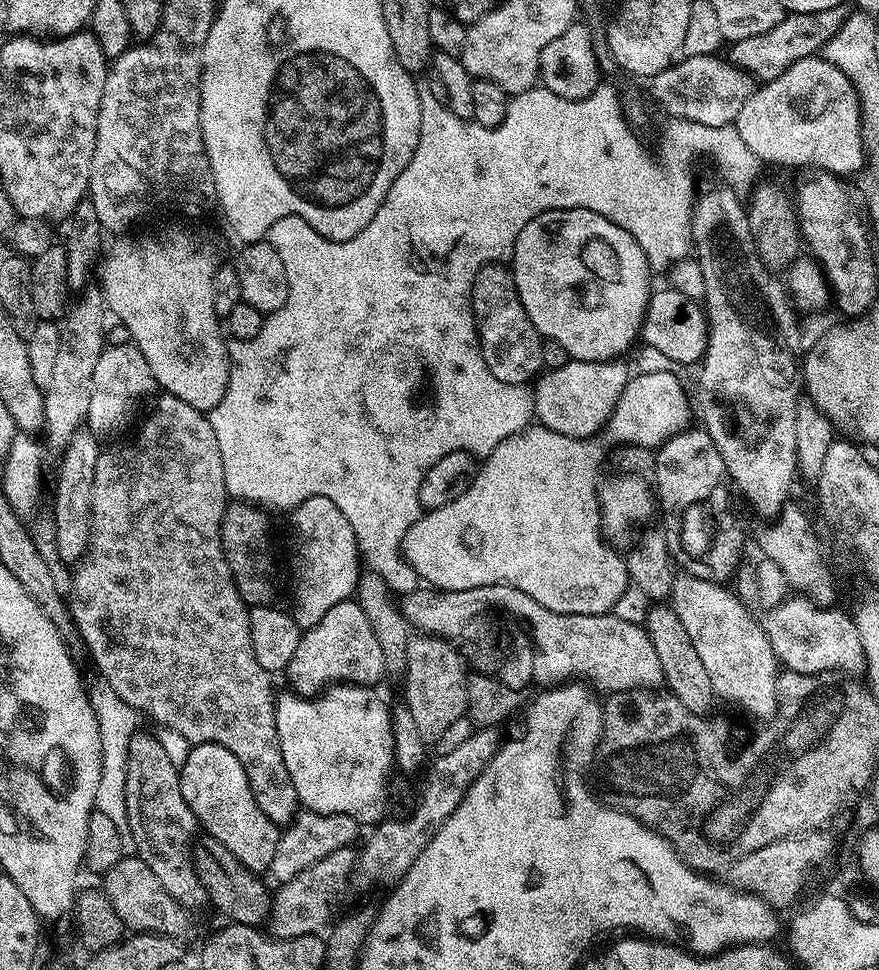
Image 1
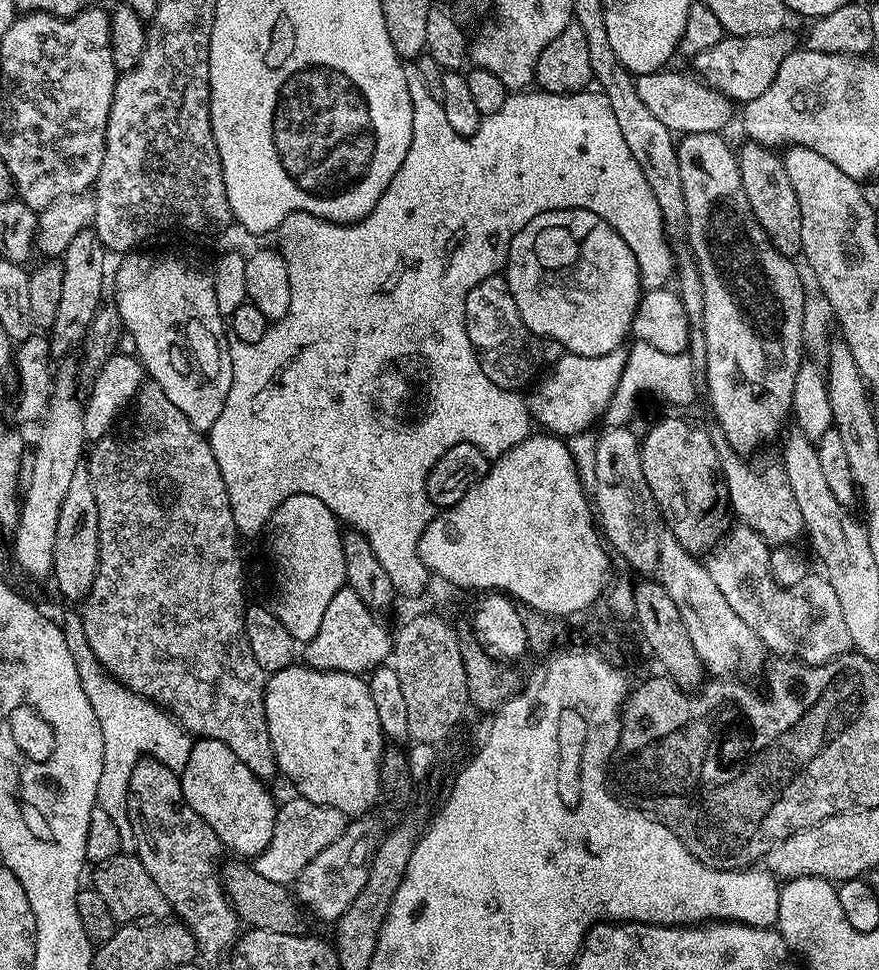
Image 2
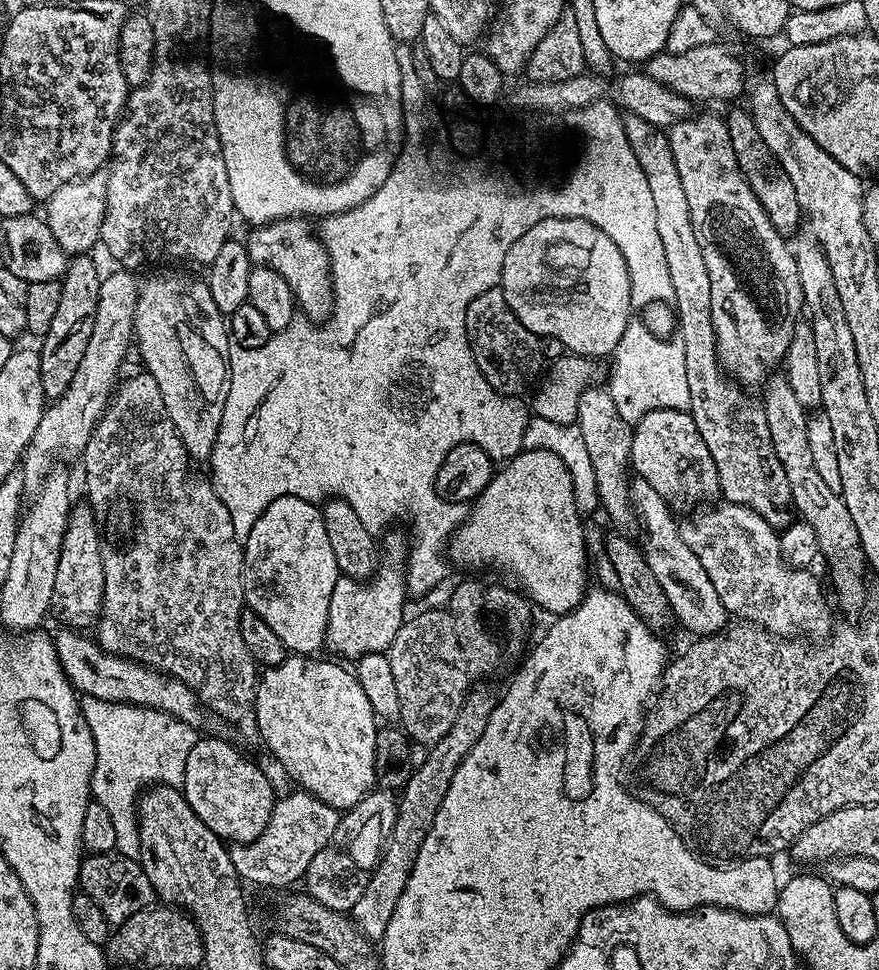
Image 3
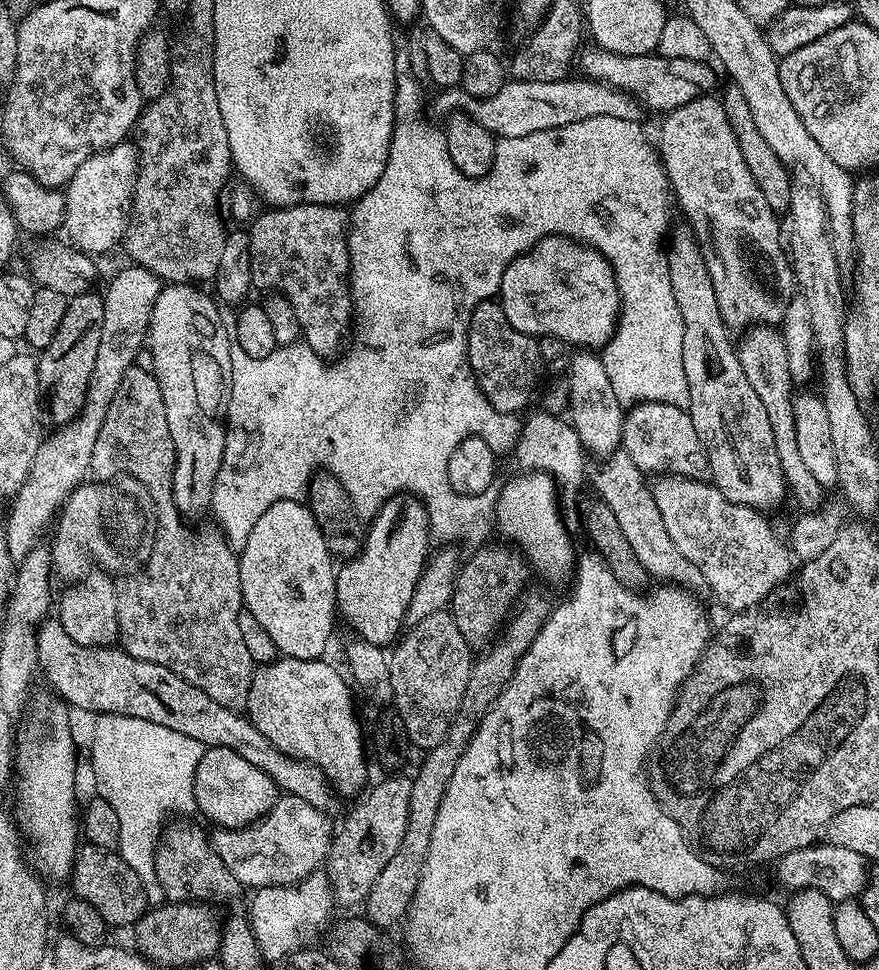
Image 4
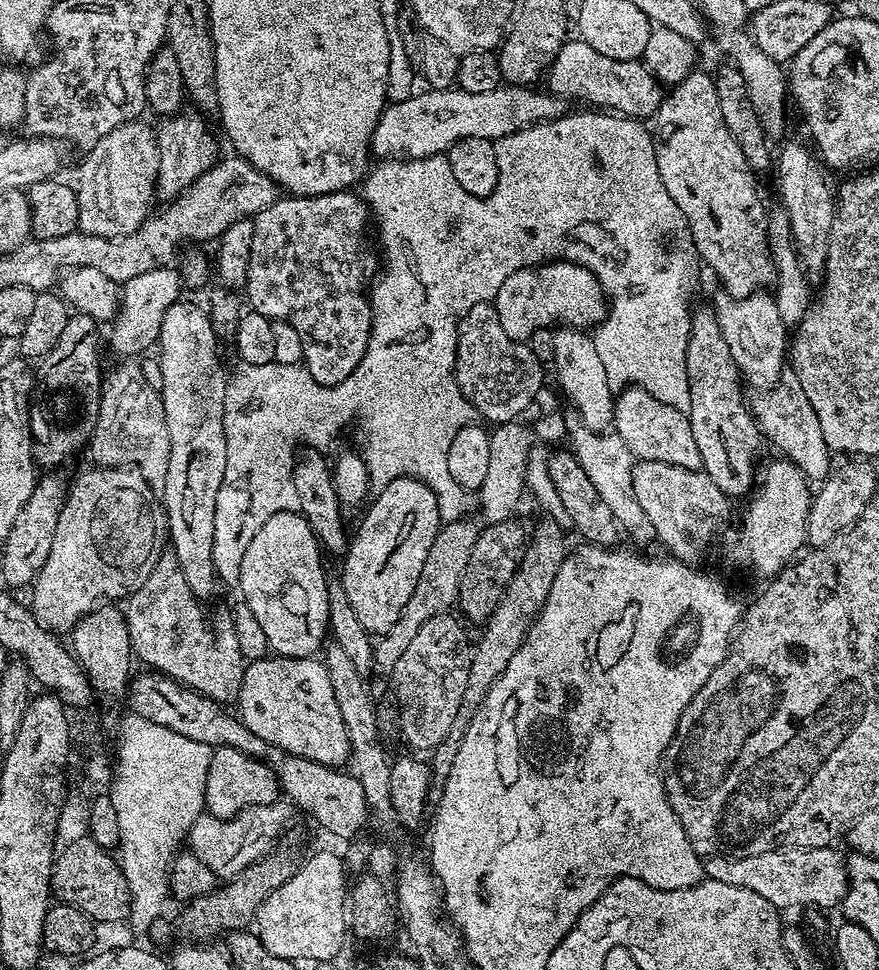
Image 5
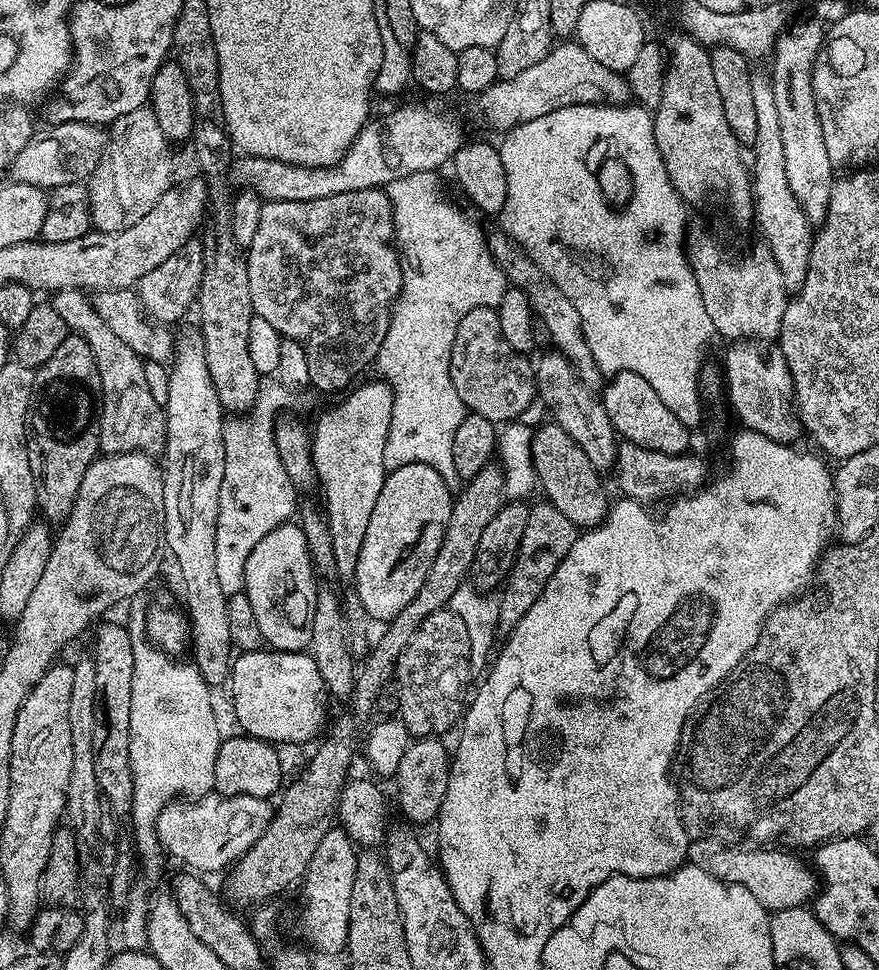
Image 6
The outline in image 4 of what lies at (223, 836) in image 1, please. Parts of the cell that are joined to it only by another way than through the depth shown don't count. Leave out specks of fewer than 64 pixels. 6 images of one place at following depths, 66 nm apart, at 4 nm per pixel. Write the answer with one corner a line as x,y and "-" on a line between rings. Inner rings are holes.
205,748
198,768
194,770
194,808
197,808
208,820
213,820
213,825
221,828
246,828
256,823
261,816
266,815
276,804
278,789
275,782
258,766
246,762
246,758
234,750
225,748

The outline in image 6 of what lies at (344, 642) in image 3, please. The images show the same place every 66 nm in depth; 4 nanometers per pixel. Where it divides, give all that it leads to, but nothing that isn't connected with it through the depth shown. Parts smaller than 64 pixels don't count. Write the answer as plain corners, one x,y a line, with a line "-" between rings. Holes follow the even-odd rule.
411,464
410,466
398,466
391,469
385,475
382,482
382,491
378,494
378,502
374,502
374,510
370,513
370,523
366,526
366,538
362,538
362,550
358,550
358,566
354,577
354,595
360,600
360,606
363,615
373,616
376,620
387,622
393,620
398,614
402,614
402,610
406,610
406,606
410,602
414,602
414,598
418,594
418,590
422,590
422,582
426,582
426,574
430,574
430,566
434,566
434,558
438,558
438,546
442,546
442,538
446,534
446,526
450,522
450,514
452,513
452,505
454,503
454,492
442,476
438,474
438,470
434,470
425,464

